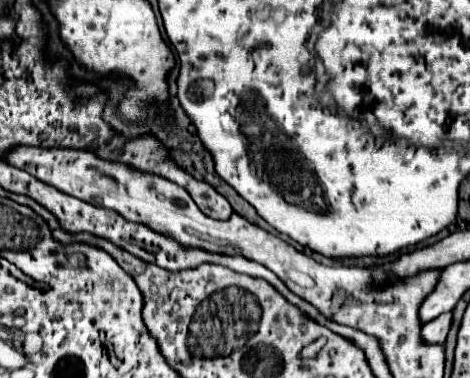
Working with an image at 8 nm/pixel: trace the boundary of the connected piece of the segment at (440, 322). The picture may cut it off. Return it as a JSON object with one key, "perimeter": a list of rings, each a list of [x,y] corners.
{"perimeter":[[[443,313],[435,319],[431,319],[425,327],[423,327],[423,335],[425,339],[429,339],[429,343],[443,343],[447,333],[449,333],[449,327],[451,327],[451,317],[453,313]]]}

